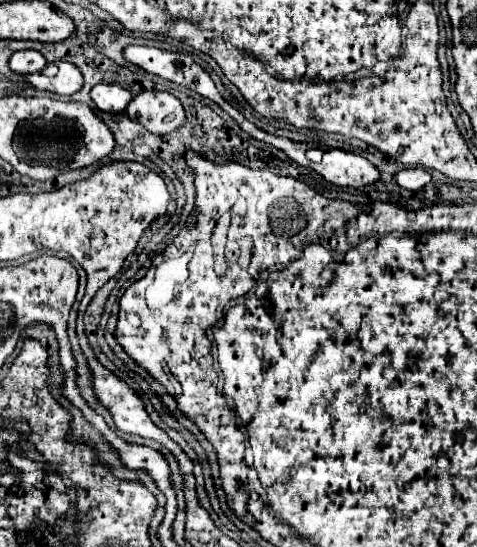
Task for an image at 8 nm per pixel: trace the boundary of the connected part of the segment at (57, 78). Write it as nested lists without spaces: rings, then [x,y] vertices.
[[[55,62],[57,72],[49,76],[47,72],[35,72],[35,74],[23,74],[23,82],[27,86],[33,86],[37,90],[47,90],[61,96],[71,96],[83,86],[83,76],[77,66],[71,62]]]

